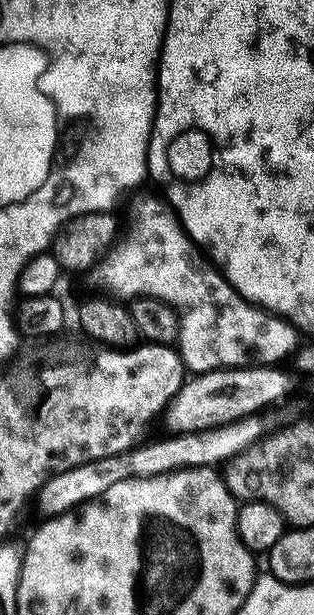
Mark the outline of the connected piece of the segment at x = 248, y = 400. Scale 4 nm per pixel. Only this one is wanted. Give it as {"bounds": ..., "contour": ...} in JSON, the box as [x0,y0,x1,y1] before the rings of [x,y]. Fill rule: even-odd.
{"bounds":[164,366,290,433],"contour":[[[282,366],[260,368],[218,368],[215,372],[191,375],[181,390],[170,399],[164,421],[171,433],[203,432],[231,424],[245,416],[253,416],[274,406],[290,392],[290,376]]]}

